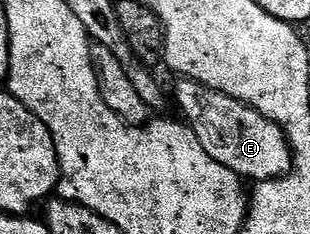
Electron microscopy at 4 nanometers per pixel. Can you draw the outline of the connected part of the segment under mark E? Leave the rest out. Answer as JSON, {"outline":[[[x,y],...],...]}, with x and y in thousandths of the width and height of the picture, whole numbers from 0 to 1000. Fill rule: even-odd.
{"outline":[[[581,329],[574,346],[565,402],[558,385],[561,440],[568,427],[603,534],[635,598],[648,598],[648,632],[661,632],[700,701],[726,701],[726,718],[810,786],[865,778],[932,739],[945,705],[939,624],[926,573],[881,530],[881,513],[842,496],[842,479],[794,453],[777,427],[726,410],[616,333]]]}

